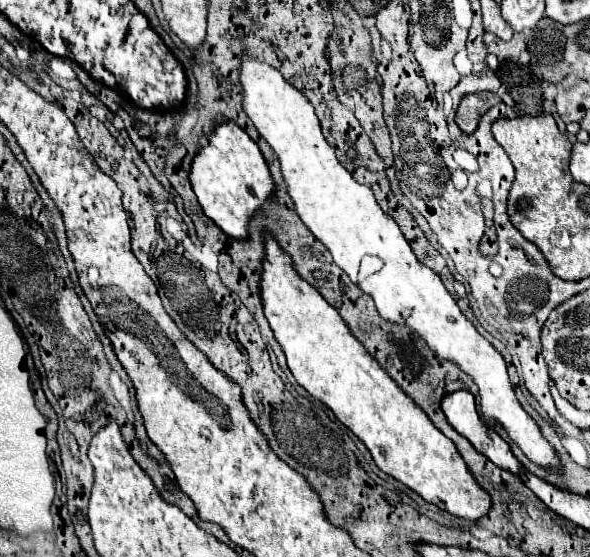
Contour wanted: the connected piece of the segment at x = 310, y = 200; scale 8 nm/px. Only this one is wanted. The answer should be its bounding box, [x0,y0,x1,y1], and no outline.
[240,50,560,470]

